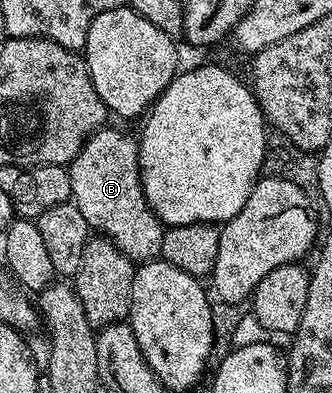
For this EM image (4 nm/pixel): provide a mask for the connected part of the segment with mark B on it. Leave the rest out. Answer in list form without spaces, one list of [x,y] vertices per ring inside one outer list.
[[[111,126],[99,128],[89,136],[80,153],[67,165],[67,170],[71,203],[78,206],[89,229],[105,236],[133,262],[159,257],[165,225],[146,202],[144,184],[140,180],[140,146],[135,135],[127,136]]]

